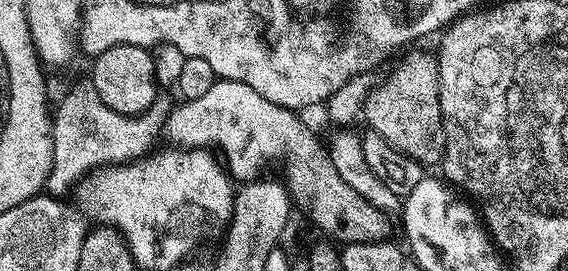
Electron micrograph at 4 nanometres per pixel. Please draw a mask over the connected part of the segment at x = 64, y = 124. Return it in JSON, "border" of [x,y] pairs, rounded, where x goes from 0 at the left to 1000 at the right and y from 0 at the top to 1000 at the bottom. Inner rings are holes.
{"border":[[[162,284],[136,292],[93,413],[88,469],[93,524],[92,635],[81,672],[81,705],[92,727],[104,723],[120,697],[123,705],[158,627],[254,579],[268,557],[268,535],[282,494],[285,506],[306,395],[298,358],[280,347],[245,421],[202,413],[176,365]]]}

